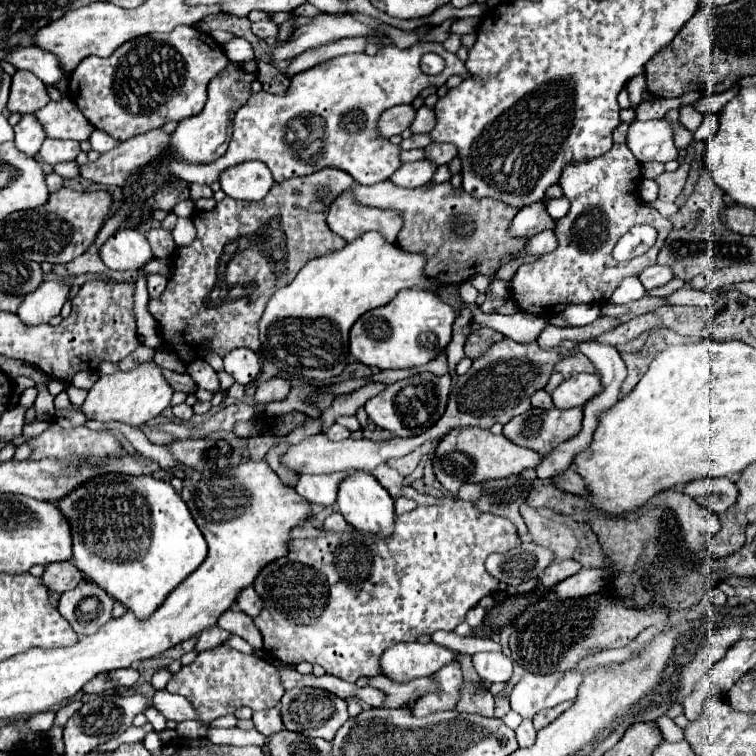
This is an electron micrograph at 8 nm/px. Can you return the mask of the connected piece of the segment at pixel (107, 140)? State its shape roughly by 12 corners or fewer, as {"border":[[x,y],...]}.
{"border":[[100,130],[90,134],[92,150],[100,154],[120,144],[116,138]]}

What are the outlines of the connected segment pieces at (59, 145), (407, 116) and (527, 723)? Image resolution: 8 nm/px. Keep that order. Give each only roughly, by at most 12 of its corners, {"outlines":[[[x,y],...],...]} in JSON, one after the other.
{"outlines":[[[46,138],[40,158],[48,164],[72,162],[80,152],[76,140]],[[394,106],[378,120],[378,134],[404,132],[416,116],[412,106]],[[524,720],[516,728],[516,740],[520,746],[532,746],[536,730],[532,720]]]}

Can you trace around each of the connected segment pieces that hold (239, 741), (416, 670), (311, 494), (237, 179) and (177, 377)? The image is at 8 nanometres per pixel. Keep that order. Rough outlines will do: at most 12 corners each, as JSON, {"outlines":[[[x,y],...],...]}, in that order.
{"outlines":[[[208,728],[214,744],[266,746],[258,730]],[[404,642],[382,654],[396,682],[432,676],[456,660],[436,642]],[[344,472],[300,476],[294,490],[308,502],[332,506]],[[258,160],[220,174],[226,196],[262,200],[274,178]],[[166,372],[174,390],[194,394],[196,382],[190,374]]]}

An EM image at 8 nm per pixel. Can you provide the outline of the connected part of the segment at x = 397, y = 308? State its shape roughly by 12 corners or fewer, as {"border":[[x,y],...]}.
{"border":[[402,290],[362,314],[350,352],[380,370],[418,368],[452,338],[456,312]]}

